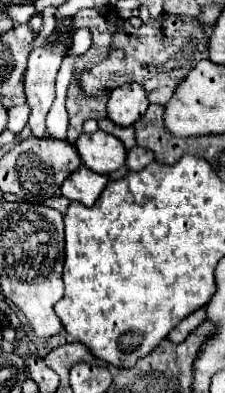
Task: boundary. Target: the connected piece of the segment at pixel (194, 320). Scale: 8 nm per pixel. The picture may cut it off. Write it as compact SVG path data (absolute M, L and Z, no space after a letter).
M202 307L202 309L194 311L192 315L188 315L178 327L174 327L174 329L168 333L168 339L174 341L174 343L182 343L182 341L184 341L204 319L206 319L206 309Z

